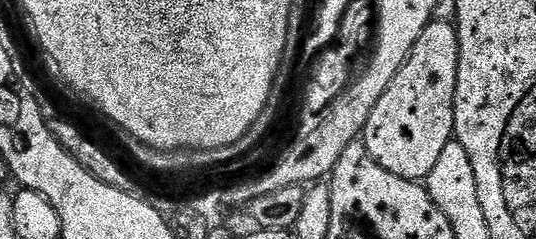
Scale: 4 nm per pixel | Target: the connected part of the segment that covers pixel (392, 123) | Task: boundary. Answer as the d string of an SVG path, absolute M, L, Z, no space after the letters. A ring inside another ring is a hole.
M432 21L422 32L418 44L414 44L398 76L394 76L386 92L382 92L382 100L374 104L374 112L370 112L370 120L364 125L362 141L368 149L368 155L378 164L382 164L386 172L394 172L394 176L402 176L411 182L427 179L430 168L434 168L442 148L446 148L446 144L453 141L459 63L460 45L455 25L451 22Z

